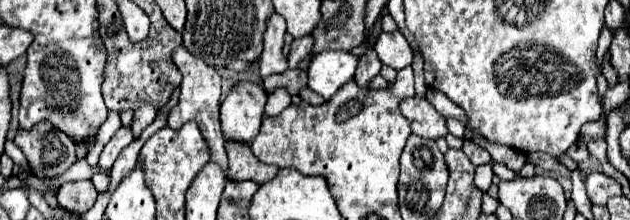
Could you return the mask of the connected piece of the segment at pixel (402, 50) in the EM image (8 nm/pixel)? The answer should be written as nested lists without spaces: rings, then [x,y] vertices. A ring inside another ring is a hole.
[[[399,31],[381,33],[375,43],[375,51],[383,65],[389,65],[397,71],[411,65],[411,61],[413,61],[413,51],[411,51],[407,39]]]

